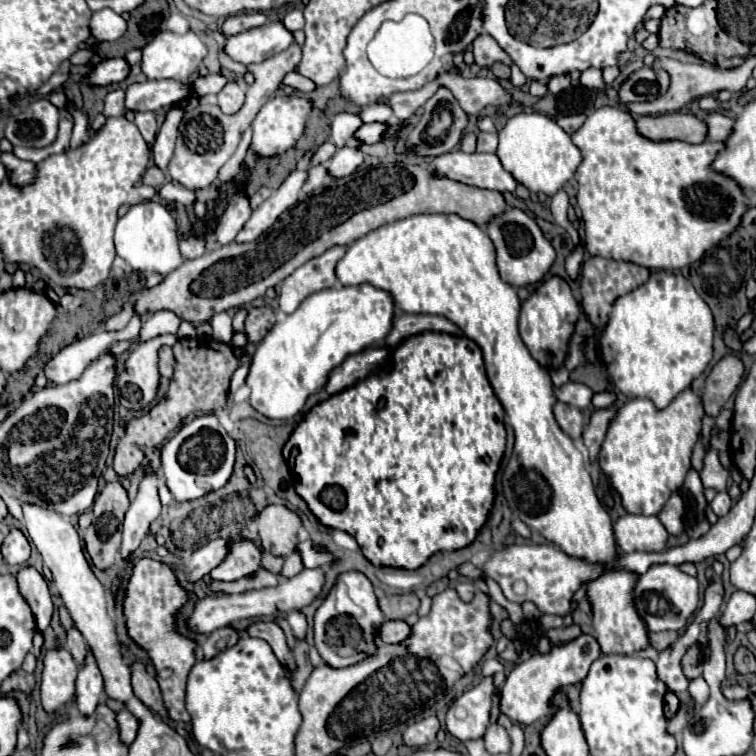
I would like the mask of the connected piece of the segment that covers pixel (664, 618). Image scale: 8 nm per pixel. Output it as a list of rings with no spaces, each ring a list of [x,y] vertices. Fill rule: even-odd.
[[[656,563],[656,567],[650,567],[644,575],[640,575],[638,585],[634,589],[636,609],[644,617],[648,631],[684,629],[690,623],[694,611],[698,609],[698,601],[700,601],[698,579],[682,573],[678,567],[668,565],[668,563],[662,563],[662,565]]]

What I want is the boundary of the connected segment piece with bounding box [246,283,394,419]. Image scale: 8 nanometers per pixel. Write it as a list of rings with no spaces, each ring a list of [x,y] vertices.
[[[368,283],[356,287],[332,287],[318,291],[302,301],[302,305],[290,313],[284,321],[276,323],[268,335],[260,341],[246,383],[252,389],[250,405],[270,419],[292,419],[302,411],[308,395],[320,391],[328,379],[328,373],[338,367],[348,355],[354,355],[362,349],[380,345],[392,327],[394,303],[386,291],[380,291]]]

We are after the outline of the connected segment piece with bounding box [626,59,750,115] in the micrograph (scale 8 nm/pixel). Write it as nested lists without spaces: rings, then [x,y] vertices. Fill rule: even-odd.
[[[662,59],[660,67],[666,69],[670,73],[670,77],[672,77],[670,89],[660,99],[654,99],[654,101],[648,101],[648,103],[628,103],[626,107],[628,107],[628,111],[632,115],[660,115],[660,113],[668,113],[668,111],[680,111],[690,101],[700,99],[704,95],[712,95],[714,91],[720,91],[720,89],[728,89],[728,91],[736,93],[736,91],[740,91],[740,89],[746,87],[746,81],[750,77],[748,69],[718,71],[718,69],[712,69],[712,67],[706,67],[706,65],[682,63],[682,61],[676,61],[676,59]]]

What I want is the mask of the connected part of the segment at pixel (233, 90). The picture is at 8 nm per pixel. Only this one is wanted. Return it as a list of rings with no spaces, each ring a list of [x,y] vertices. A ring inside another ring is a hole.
[[[230,81],[230,83],[224,85],[224,89],[218,93],[216,99],[218,99],[220,109],[222,109],[224,113],[232,115],[232,113],[240,111],[240,107],[244,105],[244,89],[242,89],[238,83]]]

